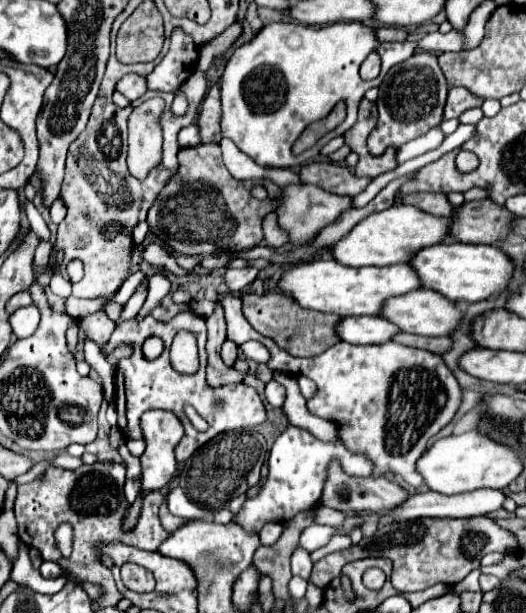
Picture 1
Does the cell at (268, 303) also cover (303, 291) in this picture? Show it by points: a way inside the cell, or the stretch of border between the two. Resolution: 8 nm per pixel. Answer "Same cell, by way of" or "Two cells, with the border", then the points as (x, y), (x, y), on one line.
Two cells, with the border (284, 293), (291, 296), (303, 308), (336, 314), (340, 317)

